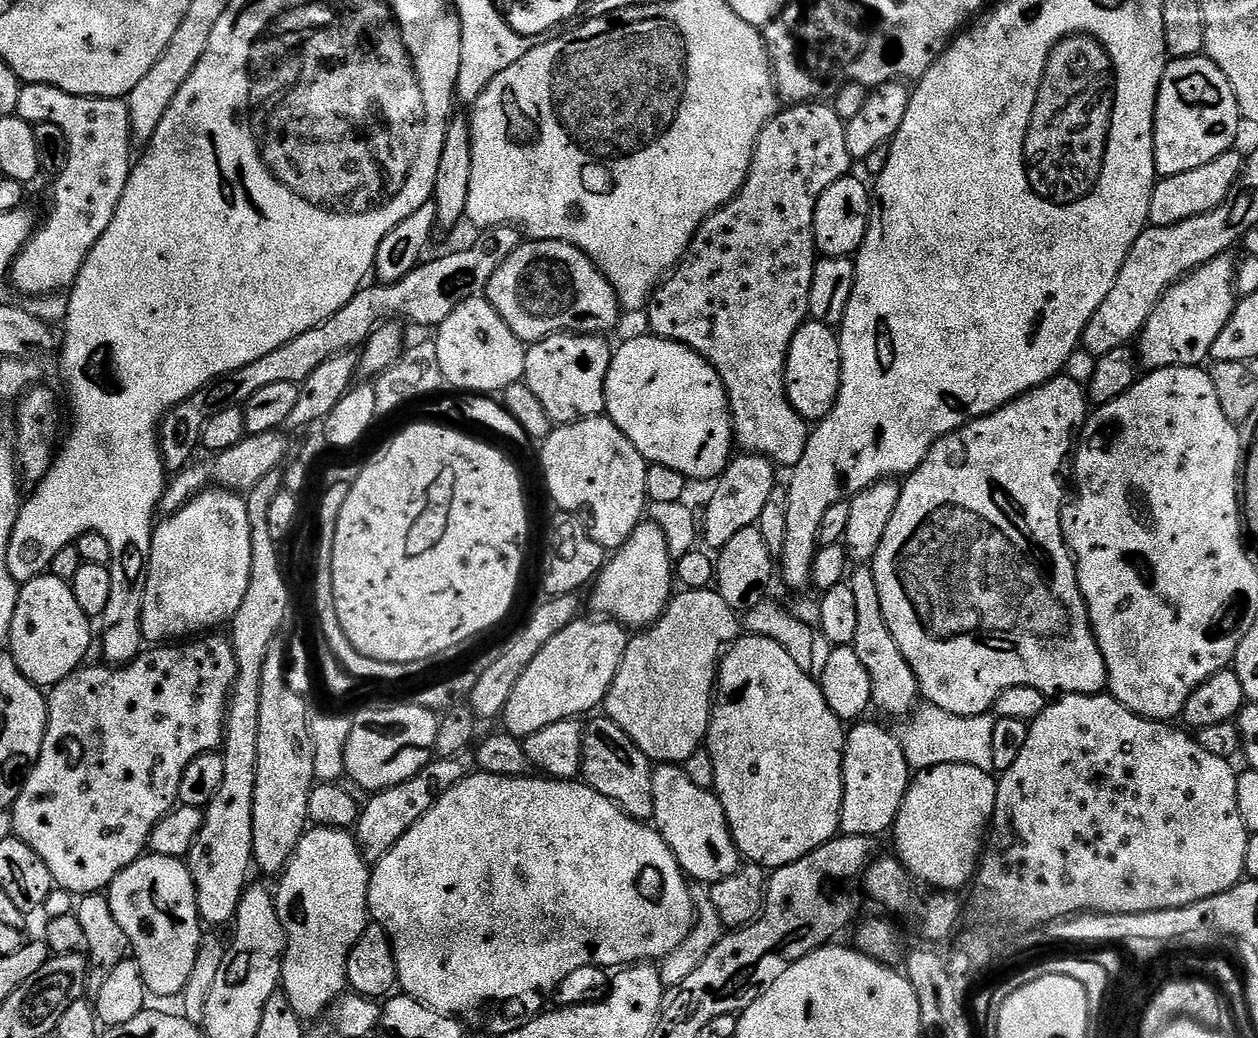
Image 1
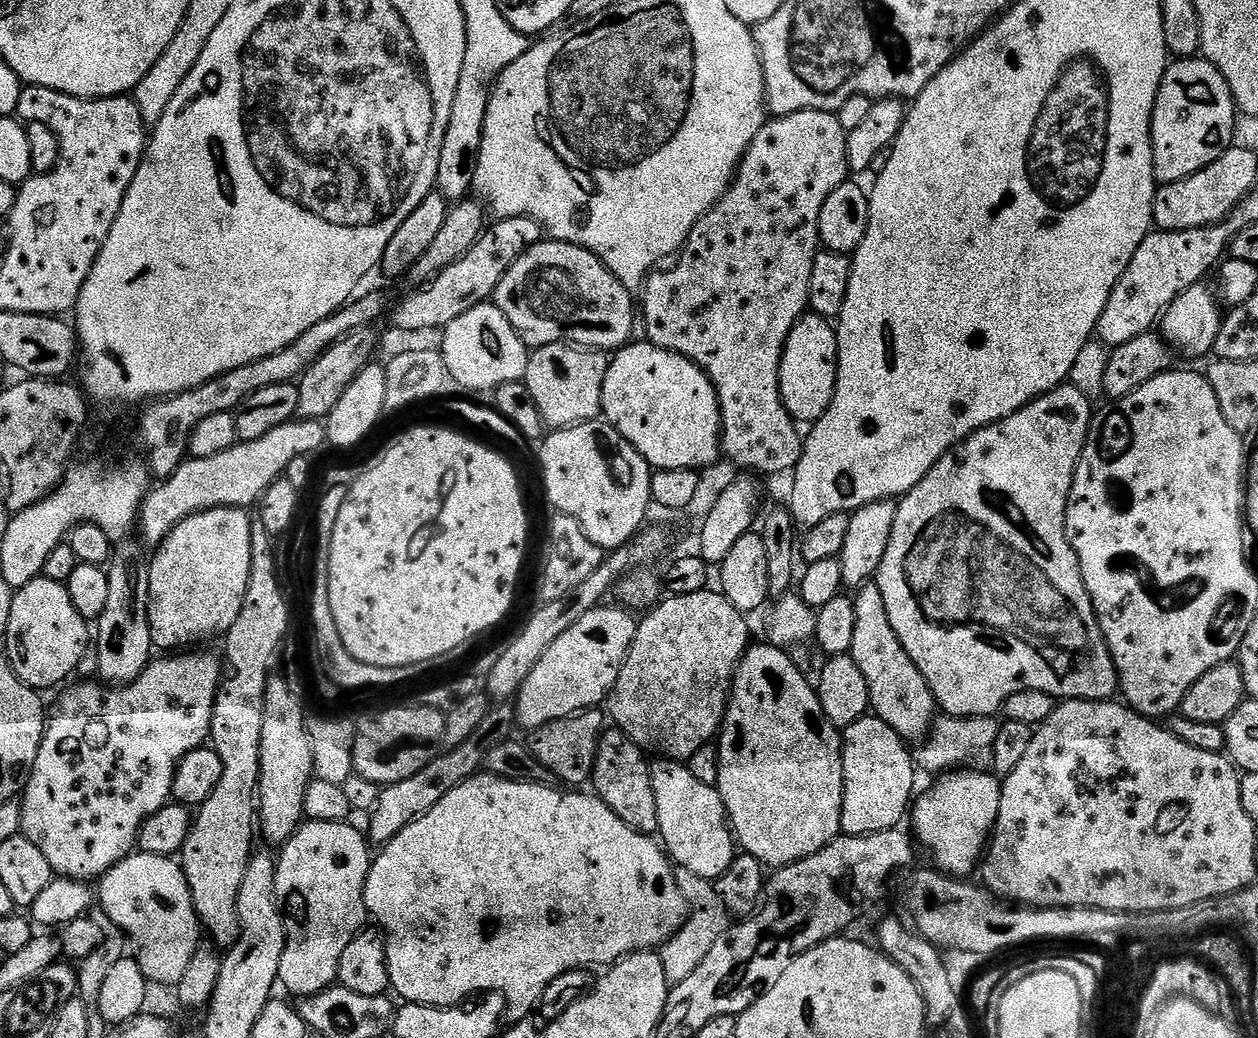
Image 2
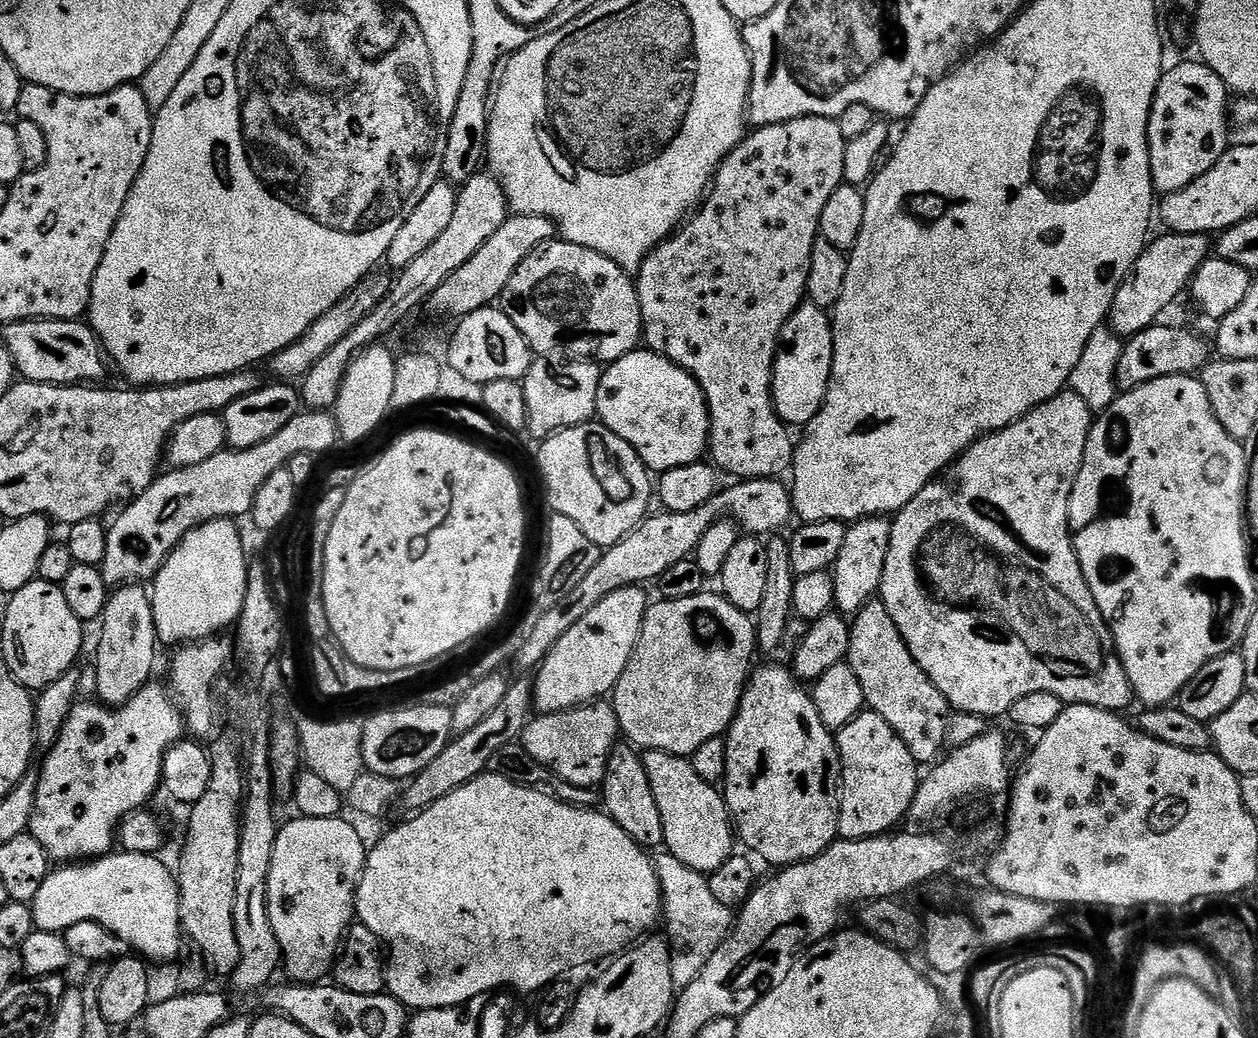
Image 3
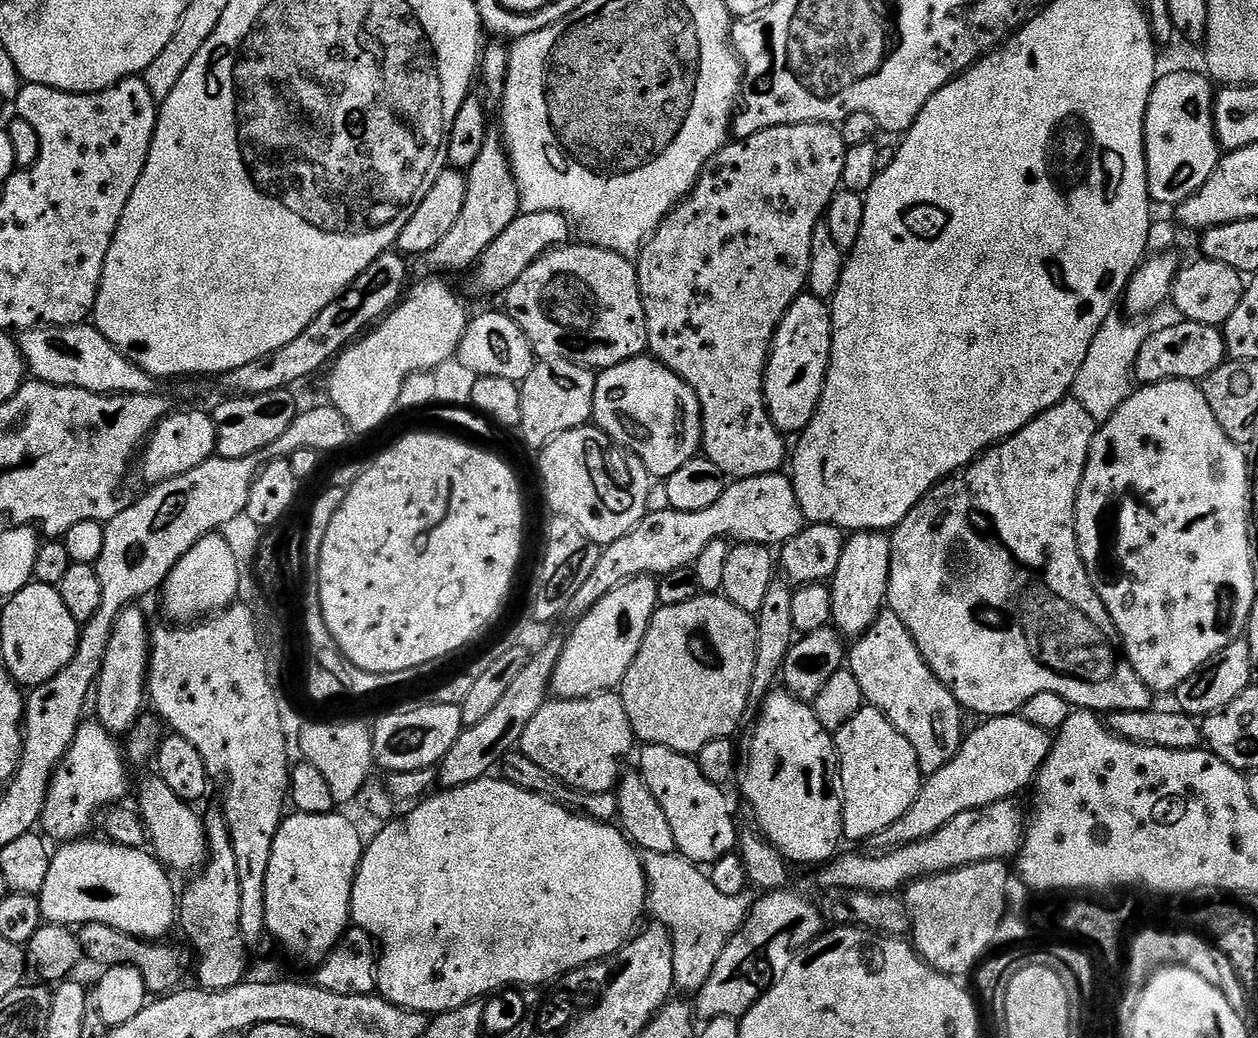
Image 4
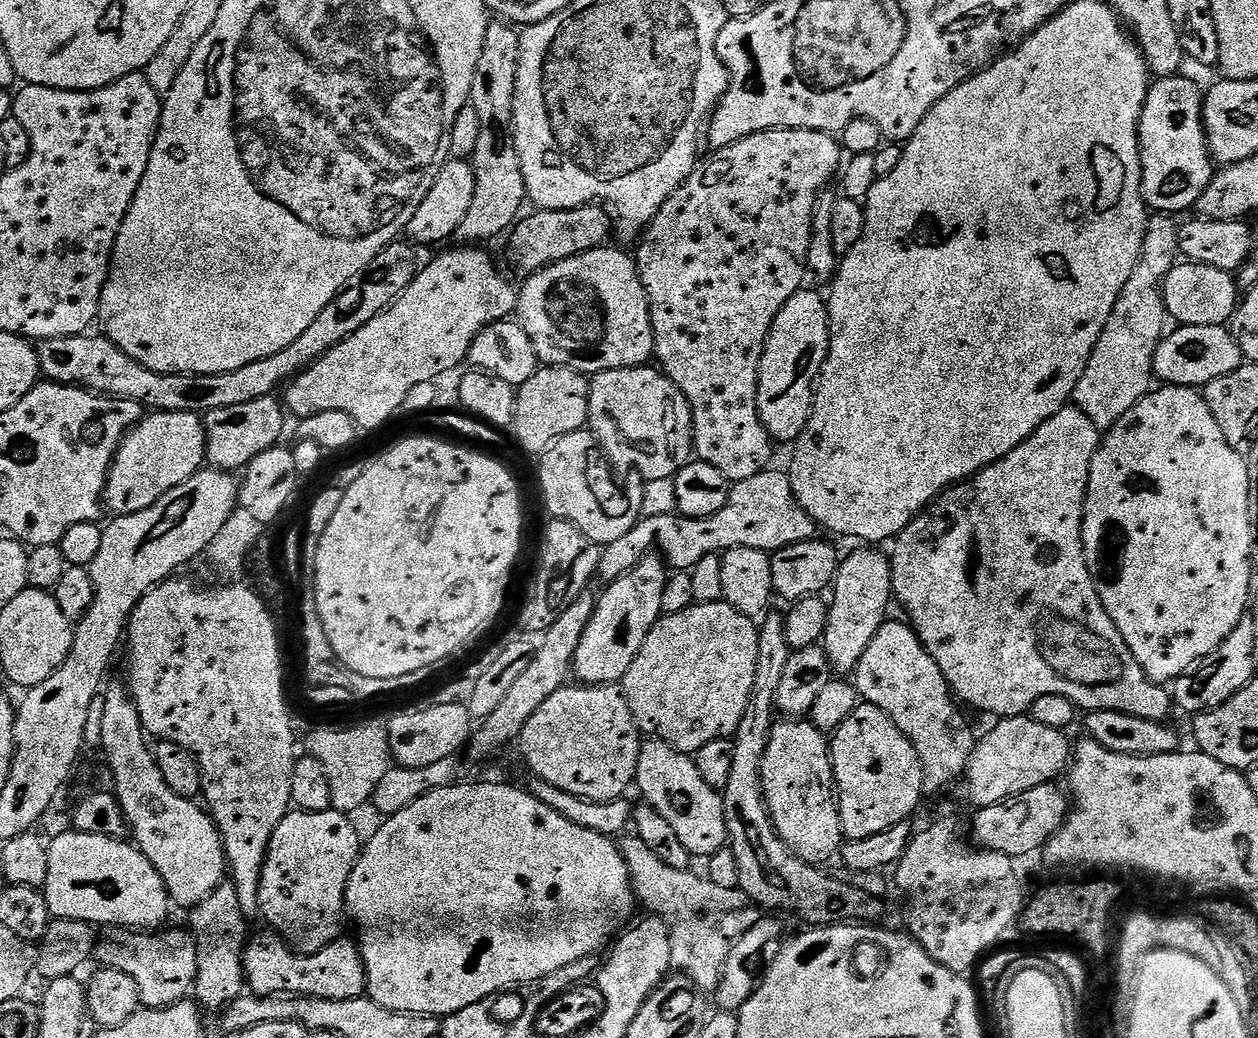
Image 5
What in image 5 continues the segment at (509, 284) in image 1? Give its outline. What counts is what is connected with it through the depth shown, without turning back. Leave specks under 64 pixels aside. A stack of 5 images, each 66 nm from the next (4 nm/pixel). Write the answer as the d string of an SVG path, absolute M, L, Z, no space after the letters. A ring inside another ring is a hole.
M608 247L592 248L574 258L557 260L555 264L531 273L525 279L528 281L519 285L514 316L520 329L530 338L541 365L595 374L619 368L639 368L653 359L656 347L650 306L636 261L629 253L627 256Z

